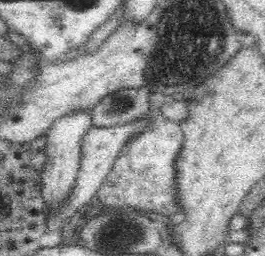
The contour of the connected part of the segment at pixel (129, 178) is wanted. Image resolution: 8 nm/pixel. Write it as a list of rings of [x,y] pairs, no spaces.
[[[161,112],[150,113],[149,118],[151,118],[151,125],[148,125],[143,131],[134,135],[122,146],[109,172],[108,181],[101,186],[96,195],[98,200],[108,209],[115,207],[132,207],[133,209],[144,212],[156,212],[158,214],[178,218],[183,212],[182,207],[177,203],[175,158],[183,143],[184,135],[179,123],[169,121]]]

